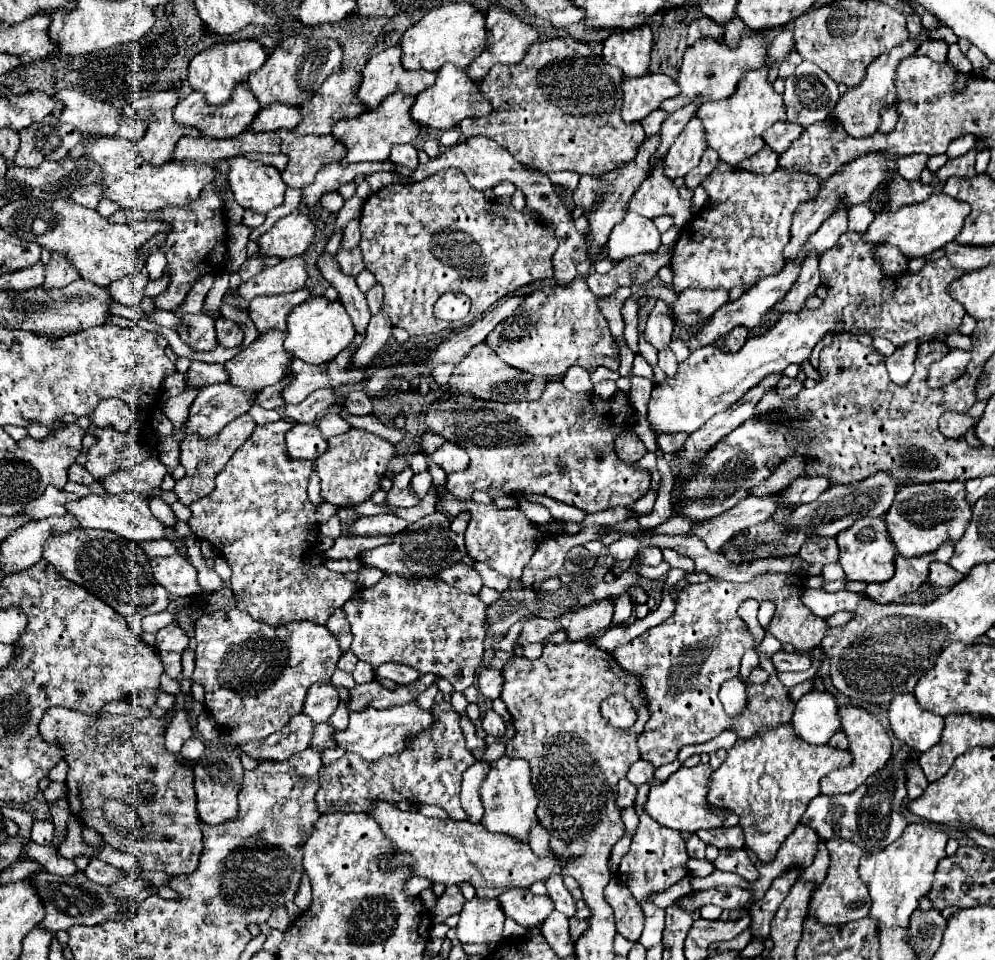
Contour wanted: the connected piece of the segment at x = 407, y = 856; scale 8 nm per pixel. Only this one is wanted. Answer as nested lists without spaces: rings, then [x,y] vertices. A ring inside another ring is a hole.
[[[375,802],[373,816],[383,834],[401,850],[393,858],[385,860],[385,866],[411,864],[415,876],[425,876],[433,884],[461,884],[469,882],[479,898],[497,898],[511,888],[529,888],[535,882],[545,882],[551,874],[561,874],[563,862],[557,854],[549,852],[547,856],[537,856],[529,842],[517,842],[507,834],[497,834],[485,830],[481,824],[457,822],[457,820],[439,820],[425,818],[419,812],[401,812],[395,804]]]

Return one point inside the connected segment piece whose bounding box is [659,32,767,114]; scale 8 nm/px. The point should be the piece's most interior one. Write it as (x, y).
(710, 71)

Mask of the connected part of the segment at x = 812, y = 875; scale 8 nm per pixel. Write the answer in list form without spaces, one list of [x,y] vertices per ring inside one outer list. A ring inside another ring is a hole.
[[[821,840],[821,846],[817,846],[817,858],[801,874],[803,882],[813,882],[815,886],[819,886],[827,874],[827,866],[829,866],[829,852],[825,848],[825,840]]]

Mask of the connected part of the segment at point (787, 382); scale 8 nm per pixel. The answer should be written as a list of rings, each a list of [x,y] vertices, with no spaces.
[[[783,376],[781,382],[777,384],[777,392],[779,392],[781,396],[787,396],[787,398],[797,396],[797,392],[799,392],[801,388],[803,388],[803,382],[793,380],[793,378],[787,378],[787,376]]]

